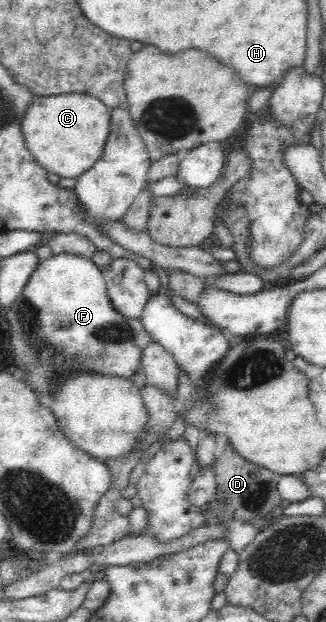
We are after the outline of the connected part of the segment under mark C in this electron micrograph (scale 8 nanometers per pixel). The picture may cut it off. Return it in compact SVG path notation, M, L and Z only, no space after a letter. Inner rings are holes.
M36 95L25 108L20 132L28 152L47 173L77 179L100 158L109 135L110 108L93 95Z

